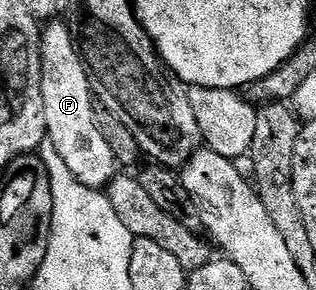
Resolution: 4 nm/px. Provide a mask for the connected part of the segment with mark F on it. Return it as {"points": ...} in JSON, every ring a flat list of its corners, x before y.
{"points":[[55,19,43,28,40,63,40,91,44,91,44,119,49,144,60,151,72,175,76,175,84,187,105,190,116,175,116,162,94,118,96,98,90,88,90,73,80,59,74,36,65,20]]}

